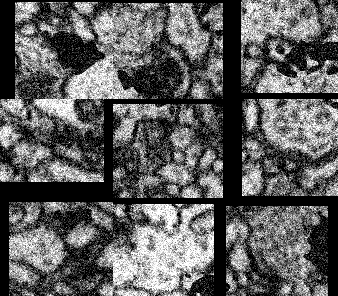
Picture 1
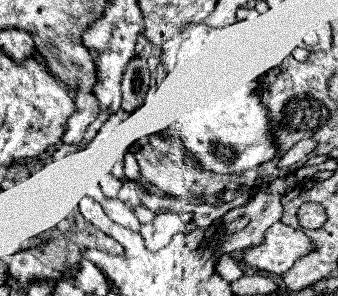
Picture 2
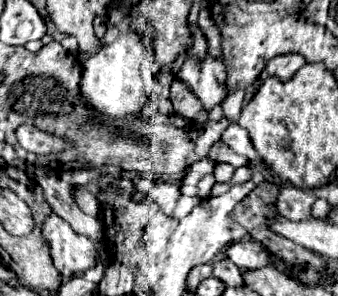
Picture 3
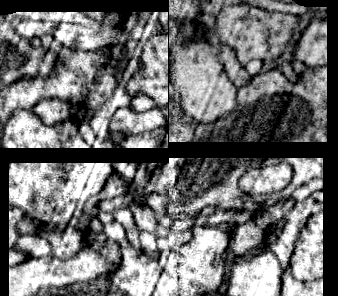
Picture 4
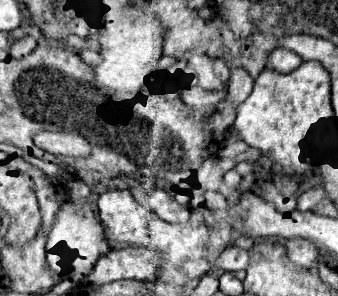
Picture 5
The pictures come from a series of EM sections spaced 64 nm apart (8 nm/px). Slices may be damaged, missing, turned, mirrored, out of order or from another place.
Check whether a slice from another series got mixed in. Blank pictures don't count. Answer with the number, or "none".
none

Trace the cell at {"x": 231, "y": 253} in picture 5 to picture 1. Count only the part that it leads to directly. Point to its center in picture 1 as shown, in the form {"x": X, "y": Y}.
{"x": 240, "y": 260}

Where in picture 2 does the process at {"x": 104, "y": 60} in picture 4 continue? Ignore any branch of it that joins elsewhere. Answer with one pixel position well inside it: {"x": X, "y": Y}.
{"x": 44, "y": 2}

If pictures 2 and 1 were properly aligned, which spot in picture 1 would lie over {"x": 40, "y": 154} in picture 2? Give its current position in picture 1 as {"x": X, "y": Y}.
{"x": 278, "y": 152}

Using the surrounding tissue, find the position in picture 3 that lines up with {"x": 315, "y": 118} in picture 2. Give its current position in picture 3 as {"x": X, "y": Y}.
{"x": 21, "y": 99}

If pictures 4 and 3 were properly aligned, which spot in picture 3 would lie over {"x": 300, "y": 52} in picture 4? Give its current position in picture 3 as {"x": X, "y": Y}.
{"x": 34, "y": 31}

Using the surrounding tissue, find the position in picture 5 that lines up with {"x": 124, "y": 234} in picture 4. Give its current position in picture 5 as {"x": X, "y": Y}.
{"x": 220, "y": 185}

